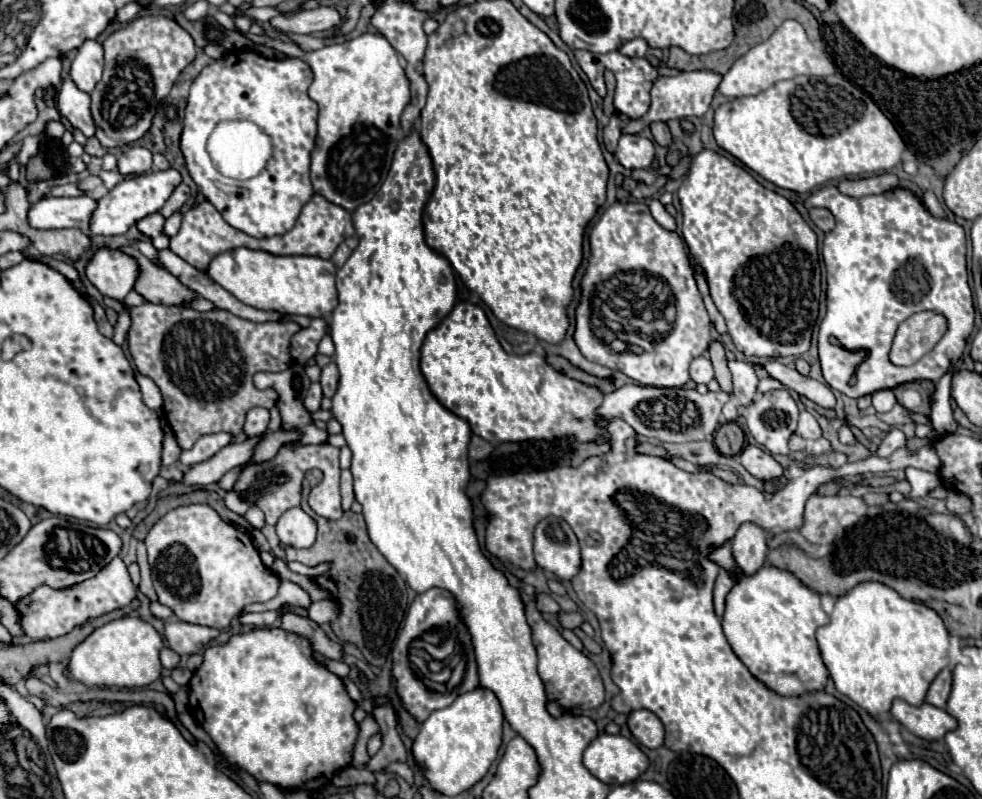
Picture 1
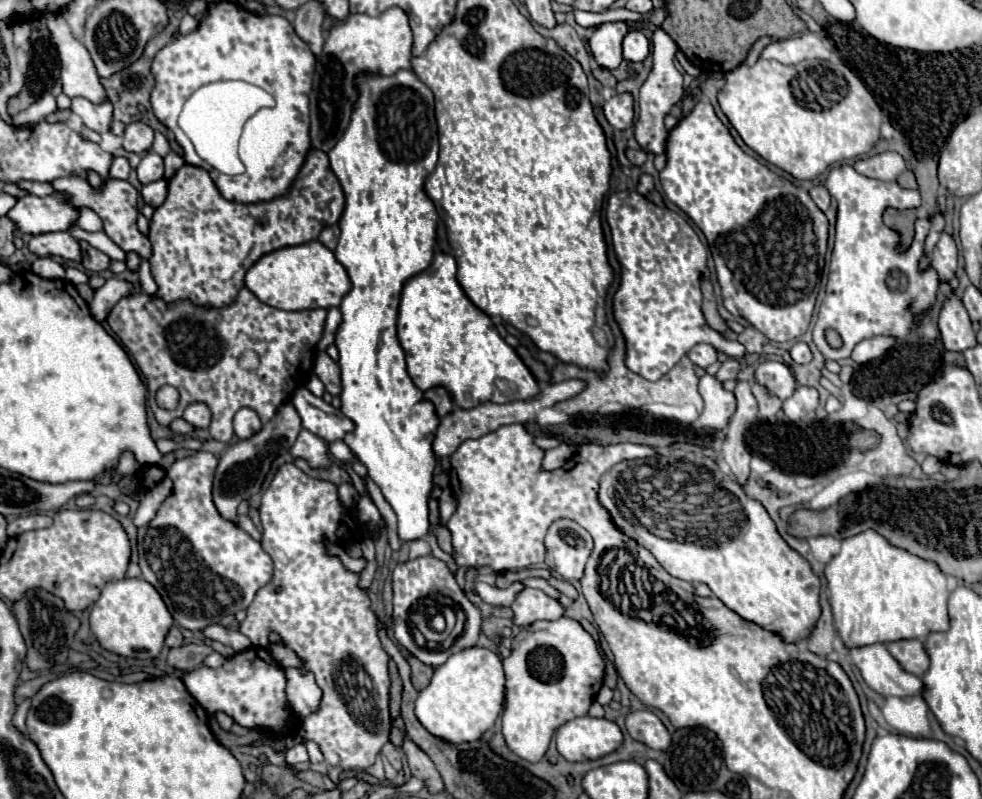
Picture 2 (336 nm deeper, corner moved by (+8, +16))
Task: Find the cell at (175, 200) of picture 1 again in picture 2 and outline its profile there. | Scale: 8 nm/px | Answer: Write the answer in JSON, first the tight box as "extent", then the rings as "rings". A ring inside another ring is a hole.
{"extent":[137,152,163,184],"rings":[[[147,152],[137,166],[137,176],[141,184],[149,184],[163,178],[163,158],[155,152]]]}

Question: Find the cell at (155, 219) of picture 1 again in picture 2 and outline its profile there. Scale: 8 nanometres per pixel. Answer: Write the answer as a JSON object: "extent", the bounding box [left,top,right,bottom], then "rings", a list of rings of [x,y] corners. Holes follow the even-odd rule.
{"extent":[141,180,167,208],"rings":[[[157,180],[157,182],[153,182],[153,184],[143,186],[141,196],[143,196],[145,204],[149,204],[149,206],[153,206],[153,208],[161,206],[161,204],[165,202],[165,198],[167,198],[167,180]]]}

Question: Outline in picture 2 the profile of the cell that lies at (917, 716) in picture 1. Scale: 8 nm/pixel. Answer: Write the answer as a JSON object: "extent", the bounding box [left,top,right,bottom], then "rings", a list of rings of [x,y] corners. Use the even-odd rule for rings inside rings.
{"extent":[849,644,923,698],"rings":[[[871,644],[865,648],[849,650],[849,654],[853,656],[855,666],[861,670],[865,684],[883,698],[923,696],[923,680],[905,672],[883,644]]]}

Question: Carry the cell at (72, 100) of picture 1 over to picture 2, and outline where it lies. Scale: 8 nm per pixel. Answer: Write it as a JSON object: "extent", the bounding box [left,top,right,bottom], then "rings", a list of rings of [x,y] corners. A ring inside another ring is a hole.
{"extent":[71,98,113,134],"rings":[[[73,98],[71,100],[71,112],[77,114],[87,128],[91,128],[99,134],[109,132],[111,114],[113,114],[113,106],[109,104],[109,100],[105,100],[101,104],[93,104],[87,98]]]}

